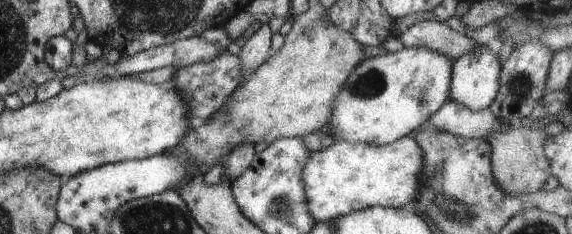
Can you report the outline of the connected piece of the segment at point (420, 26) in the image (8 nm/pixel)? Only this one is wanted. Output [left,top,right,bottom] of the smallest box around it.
[396,20,478,61]

